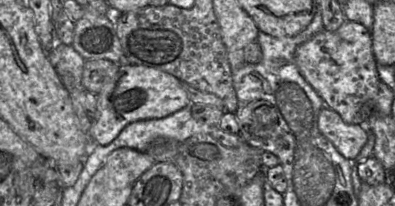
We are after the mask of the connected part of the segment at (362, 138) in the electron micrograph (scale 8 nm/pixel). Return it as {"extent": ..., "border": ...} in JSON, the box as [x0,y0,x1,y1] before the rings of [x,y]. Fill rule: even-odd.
{"extent":[318,106,368,160],"border":[[[325,106],[318,116],[318,128],[348,160],[357,158],[368,142],[368,130],[364,125],[348,124],[336,111]]]}

